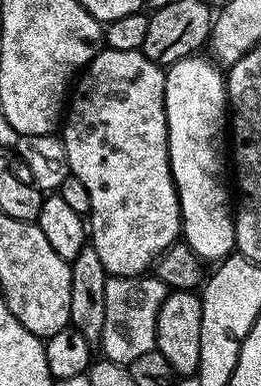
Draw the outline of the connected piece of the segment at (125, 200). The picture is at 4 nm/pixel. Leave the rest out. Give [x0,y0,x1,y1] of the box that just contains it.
[60,48,182,277]

